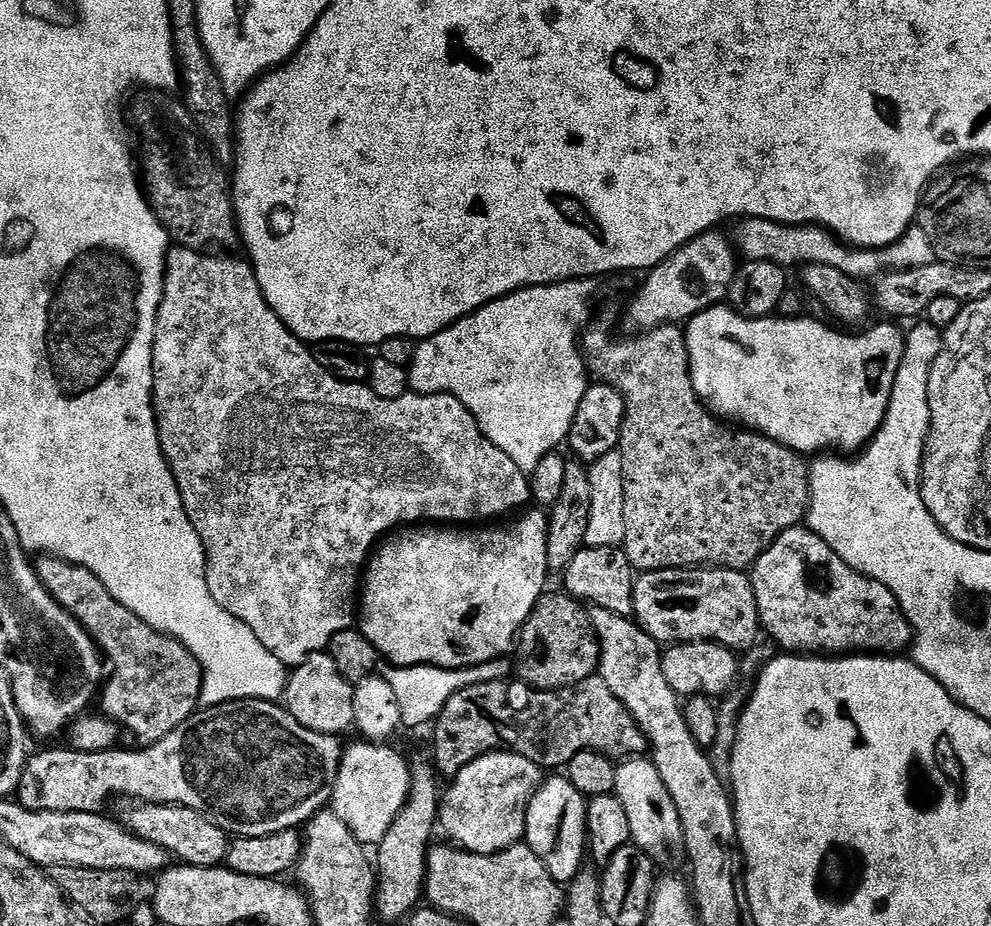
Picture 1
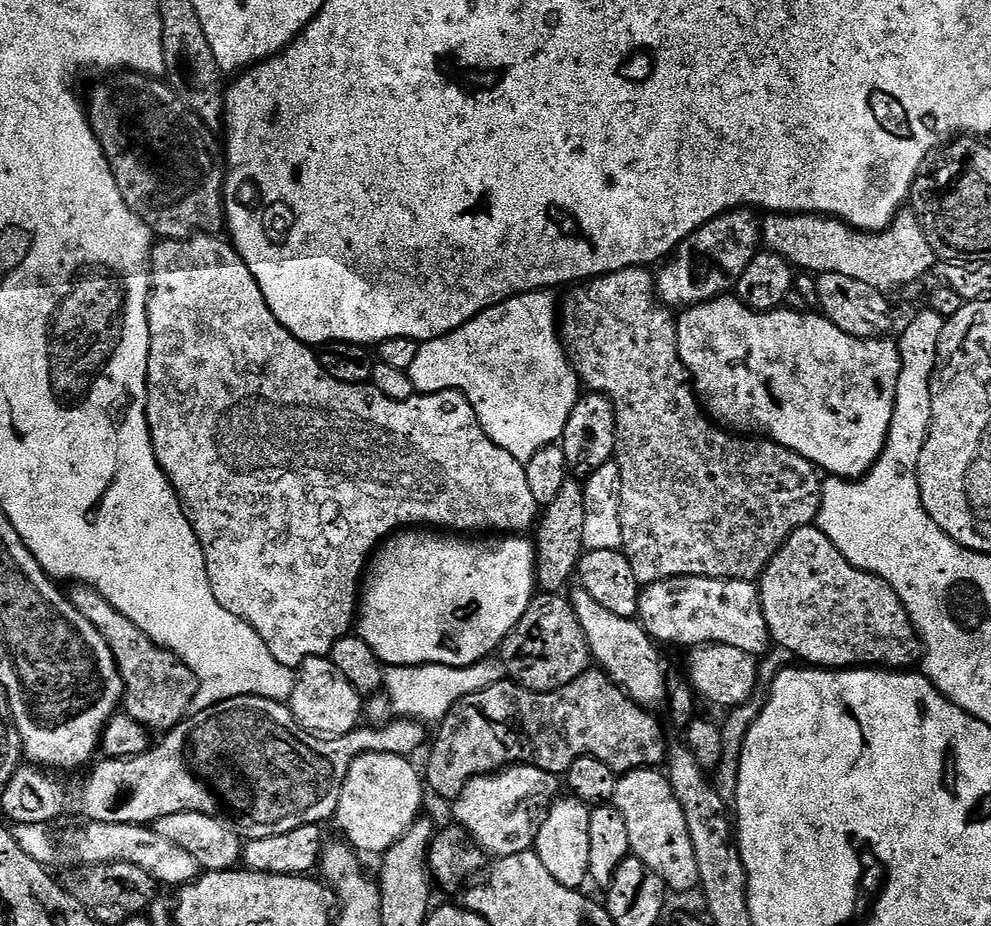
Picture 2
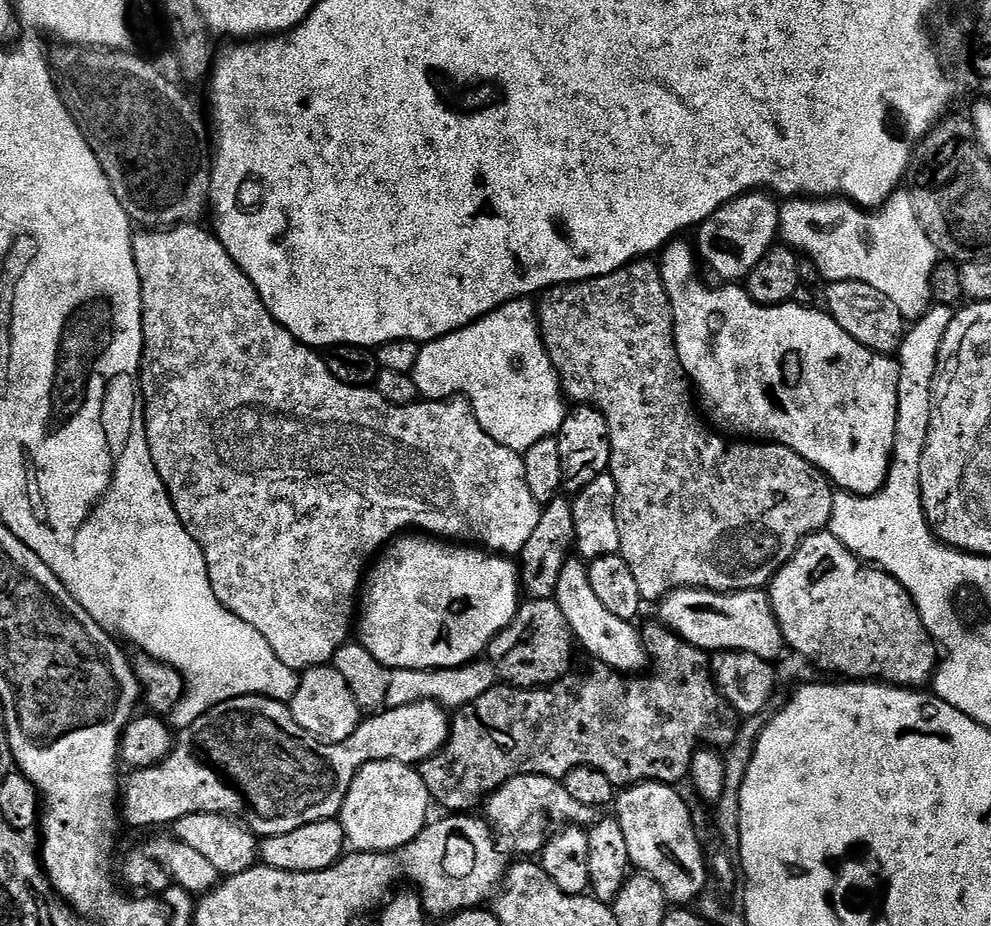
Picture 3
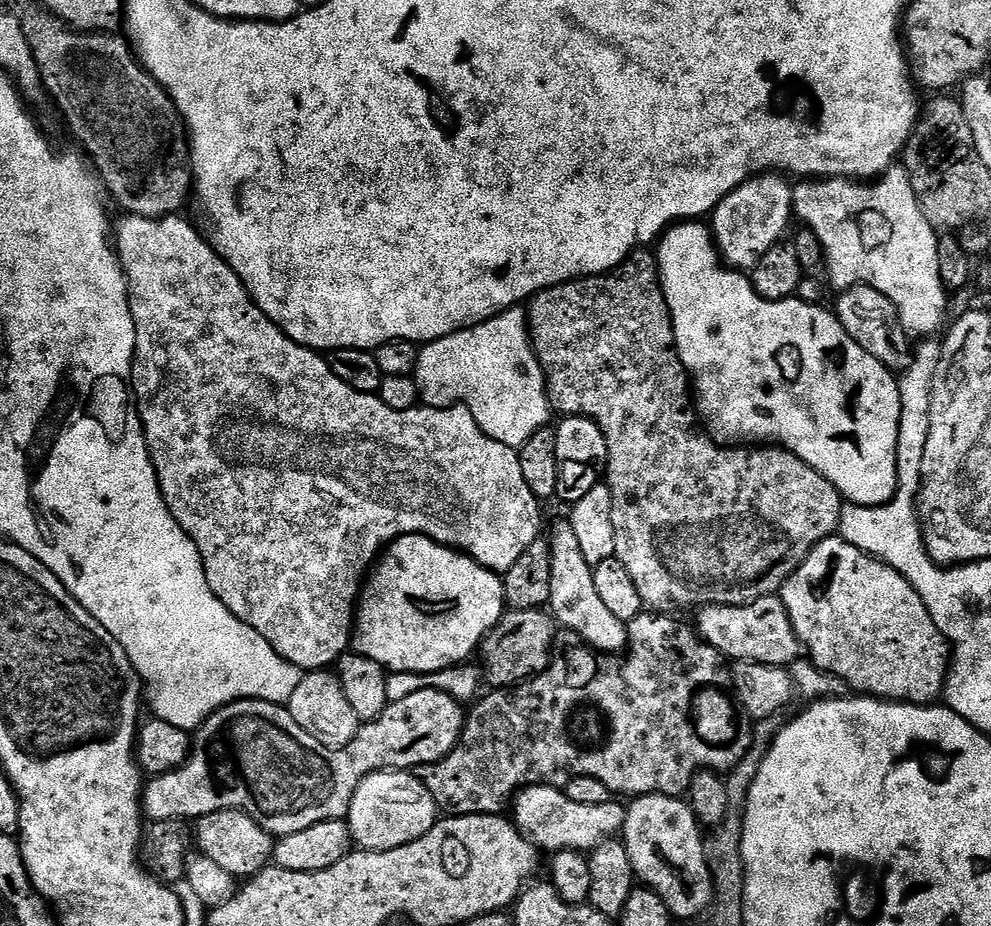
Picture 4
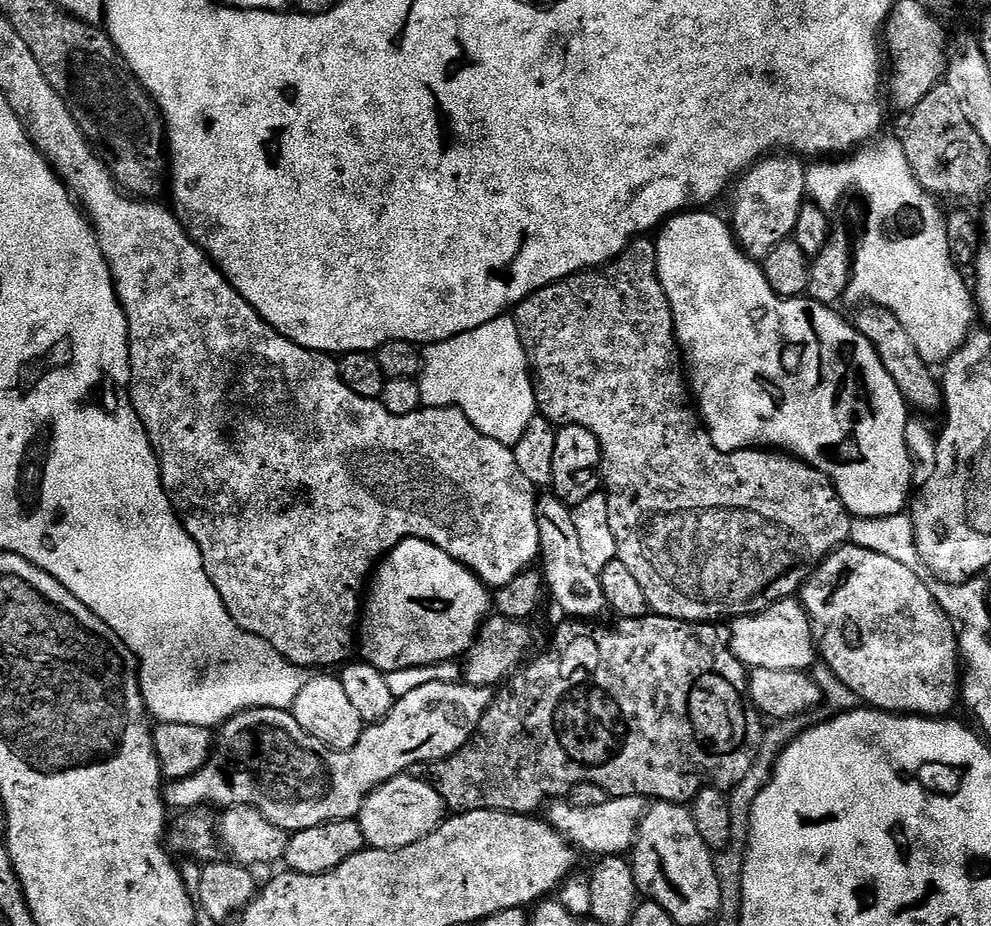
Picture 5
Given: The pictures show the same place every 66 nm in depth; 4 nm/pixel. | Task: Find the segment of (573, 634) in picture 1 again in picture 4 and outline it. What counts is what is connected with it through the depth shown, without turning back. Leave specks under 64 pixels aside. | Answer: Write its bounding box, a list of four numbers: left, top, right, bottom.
[478,608,558,690]

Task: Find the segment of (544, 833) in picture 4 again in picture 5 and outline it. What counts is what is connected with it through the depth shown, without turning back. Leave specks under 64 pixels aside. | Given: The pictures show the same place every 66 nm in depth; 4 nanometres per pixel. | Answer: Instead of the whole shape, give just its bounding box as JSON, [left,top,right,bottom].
[547,796,646,858]

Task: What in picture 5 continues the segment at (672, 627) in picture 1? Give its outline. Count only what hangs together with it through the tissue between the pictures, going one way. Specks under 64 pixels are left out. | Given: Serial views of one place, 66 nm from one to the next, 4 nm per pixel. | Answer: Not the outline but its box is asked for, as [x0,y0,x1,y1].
[726,598,818,670]

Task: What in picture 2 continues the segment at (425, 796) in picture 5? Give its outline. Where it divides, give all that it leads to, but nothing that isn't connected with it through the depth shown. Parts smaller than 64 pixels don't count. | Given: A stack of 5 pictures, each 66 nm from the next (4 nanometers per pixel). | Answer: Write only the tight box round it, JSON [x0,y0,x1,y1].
[334,754,426,854]

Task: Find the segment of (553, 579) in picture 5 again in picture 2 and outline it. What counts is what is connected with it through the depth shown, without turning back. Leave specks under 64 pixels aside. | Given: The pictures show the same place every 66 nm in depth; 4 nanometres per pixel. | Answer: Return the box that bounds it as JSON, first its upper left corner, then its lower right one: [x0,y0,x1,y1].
[570,587,665,706]

